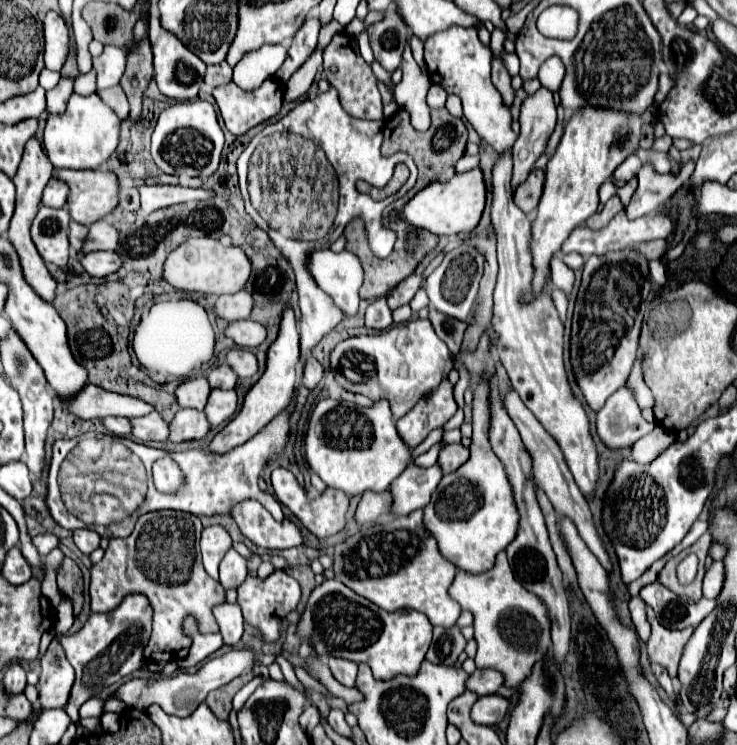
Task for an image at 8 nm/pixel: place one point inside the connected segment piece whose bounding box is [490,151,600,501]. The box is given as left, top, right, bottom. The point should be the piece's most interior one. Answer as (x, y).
(529, 345)

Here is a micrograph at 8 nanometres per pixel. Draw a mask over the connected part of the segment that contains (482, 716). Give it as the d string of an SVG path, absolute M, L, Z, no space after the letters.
M494 693L494 695L486 695L486 697L480 697L474 707L472 707L472 719L480 725L498 725L506 713L510 711L512 707L512 701Z

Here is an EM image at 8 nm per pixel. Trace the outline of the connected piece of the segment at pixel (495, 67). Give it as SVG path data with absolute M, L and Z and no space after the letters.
M498 59L492 61L492 83L494 83L494 87L500 91L504 105L510 109L512 103L514 103L514 89L512 89L512 85L510 85L510 75L508 75L508 71L504 69L504 65L502 65Z

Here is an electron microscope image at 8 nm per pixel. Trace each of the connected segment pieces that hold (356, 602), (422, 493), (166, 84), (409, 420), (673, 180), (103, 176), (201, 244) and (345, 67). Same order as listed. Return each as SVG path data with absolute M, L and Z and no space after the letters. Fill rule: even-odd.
M326 579L322 585L318 585L312 591L308 605L302 613L302 619L298 623L298 633L312 641L316 655L320 655L320 657L334 655L334 657L350 659L354 663L368 663L376 679L390 679L398 673L414 675L432 643L432 623L428 621L428 617L424 613L418 613L412 609L386 613L384 609L380 609L366 597L356 595L350 587L346 587L338 579Z
M410 465L408 471L404 471L400 479L396 479L396 483L392 483L390 487L394 495L392 513L400 517L416 509L424 509L430 501L432 491L438 487L442 475L444 473L440 465L432 465L432 467Z
M157 7L152 8L149 19L149 39L152 51L154 51L154 79L158 83L158 89L160 89L162 95L166 95L170 99L178 99L178 101L194 99L198 95L200 83L204 79L206 65L174 33L166 31L160 25L160 15Z
M446 379L440 387L436 387L436 391L432 391L432 395L428 395L428 399L422 399L408 415L398 419L396 429L408 445L416 447L432 429L444 425L454 413L456 401L452 397L452 385Z
M692 161L684 163L680 173L674 177L674 175L660 175L652 167L644 165L638 173L638 179L640 179L638 189L634 191L634 197L632 197L630 205L626 207L628 217L636 219L636 217L642 217L642 215L654 211L656 207L660 207L690 179L692 169L694 169Z
M58 169L56 177L70 185L68 211L76 223L90 227L120 203L118 177L112 171Z
M212 237L188 239L180 247L176 247L166 263L164 263L164 279L182 291L196 291L204 295L230 295L238 293L246 287L252 275L252 261L240 247L224 247L220 241Z
M338 33L332 37L328 47L324 49L324 73L328 83L338 91L342 107L356 119L370 119L370 121L382 121L382 101L380 101L380 91L376 87L376 77L372 75L372 69L366 65L366 61L360 55L358 41L352 39L346 33ZM336 67L338 71L332 71Z

